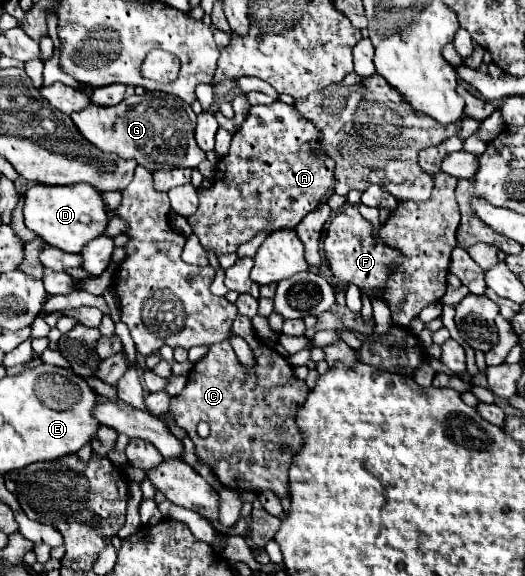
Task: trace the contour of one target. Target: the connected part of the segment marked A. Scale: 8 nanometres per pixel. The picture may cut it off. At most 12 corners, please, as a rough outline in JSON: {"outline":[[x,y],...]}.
{"outline":[[252,105],[198,193],[202,247],[294,229],[334,183],[322,134]]}

